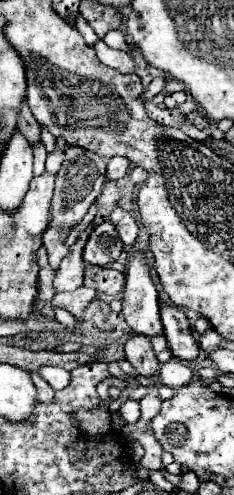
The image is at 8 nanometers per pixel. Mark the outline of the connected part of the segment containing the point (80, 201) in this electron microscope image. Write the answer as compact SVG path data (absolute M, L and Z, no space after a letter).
M66 146L64 162L62 162L62 168L56 176L50 226L62 226L62 228L70 226L70 228L74 228L84 218L84 214L92 206L92 202L98 198L104 182L106 182L106 160L104 158L96 156L94 152L84 150L80 146Z

